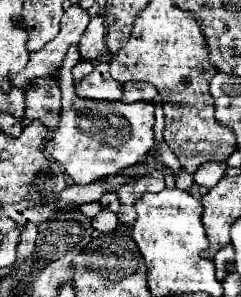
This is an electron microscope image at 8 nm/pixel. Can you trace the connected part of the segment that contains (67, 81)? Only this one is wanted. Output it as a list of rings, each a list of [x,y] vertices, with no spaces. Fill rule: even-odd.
[[[62,70],[58,74],[58,86],[62,92],[62,120],[60,126],[54,130],[52,138],[46,142],[48,154],[60,162],[66,170],[66,174],[72,178],[74,184],[90,184],[102,176],[116,174],[120,168],[134,166],[142,162],[142,158],[152,150],[154,136],[154,104],[152,102],[108,102],[108,100],[84,100],[76,96],[72,88],[72,78],[62,78]]]

